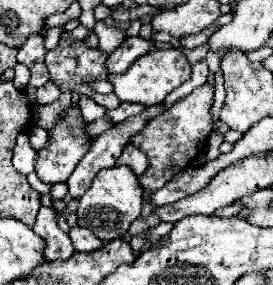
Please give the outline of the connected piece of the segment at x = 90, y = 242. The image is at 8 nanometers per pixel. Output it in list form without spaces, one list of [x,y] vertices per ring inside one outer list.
[[[82,226],[70,228],[68,236],[70,236],[70,240],[78,252],[92,252],[92,250],[104,246],[102,240],[96,240],[96,236],[92,232],[88,232],[88,228],[82,228]]]

